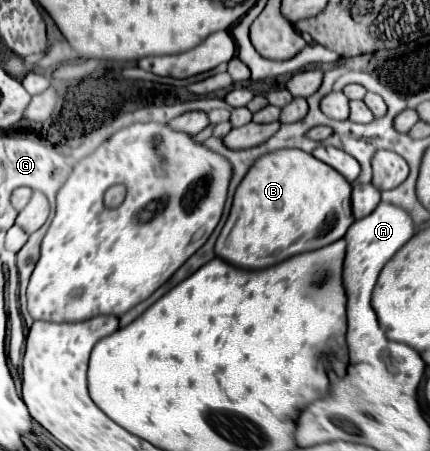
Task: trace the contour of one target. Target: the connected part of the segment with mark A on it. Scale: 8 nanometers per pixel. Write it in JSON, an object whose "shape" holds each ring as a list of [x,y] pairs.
{"shape":[[[380,203],[368,217],[358,219],[350,225],[346,233],[346,261],[344,261],[344,287],[348,295],[348,349],[372,349],[376,343],[390,343],[378,325],[378,317],[370,305],[372,289],[382,267],[392,259],[392,255],[414,235],[414,223],[406,211]]]}

